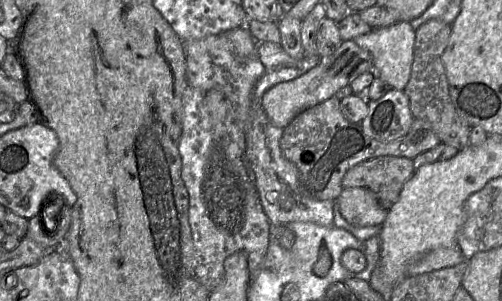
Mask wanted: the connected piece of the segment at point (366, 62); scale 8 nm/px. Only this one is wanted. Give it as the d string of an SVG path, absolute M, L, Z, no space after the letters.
M353 40L342 41L340 46L330 55L324 56L320 62L305 74L293 80L279 83L269 89L261 99L261 108L276 127L284 129L299 113L320 104L360 74L373 71L371 54L358 46Z

